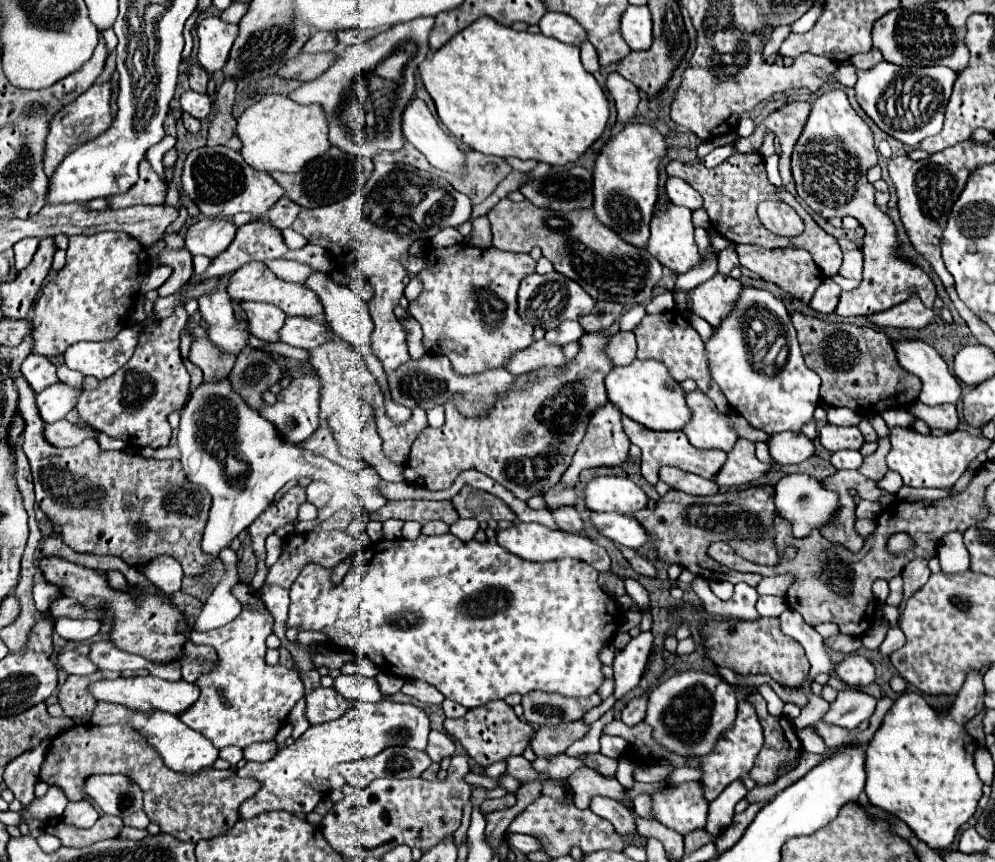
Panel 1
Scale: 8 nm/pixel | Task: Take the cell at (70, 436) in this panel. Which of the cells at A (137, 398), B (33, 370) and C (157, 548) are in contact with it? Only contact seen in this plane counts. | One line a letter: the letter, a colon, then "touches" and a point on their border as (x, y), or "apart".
A: touches (93, 428)
B: apart
C: touches (62, 446)

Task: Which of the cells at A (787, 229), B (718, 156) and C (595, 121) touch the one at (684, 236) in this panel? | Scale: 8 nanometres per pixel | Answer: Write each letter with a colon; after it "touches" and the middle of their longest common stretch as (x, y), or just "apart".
A: apart
B: apart
C: apart

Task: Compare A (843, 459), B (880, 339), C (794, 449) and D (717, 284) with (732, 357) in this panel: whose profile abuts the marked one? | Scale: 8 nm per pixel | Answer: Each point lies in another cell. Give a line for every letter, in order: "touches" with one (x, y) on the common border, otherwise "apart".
A: apart
B: touches (804, 358)
C: touches (785, 430)
D: touches (731, 309)

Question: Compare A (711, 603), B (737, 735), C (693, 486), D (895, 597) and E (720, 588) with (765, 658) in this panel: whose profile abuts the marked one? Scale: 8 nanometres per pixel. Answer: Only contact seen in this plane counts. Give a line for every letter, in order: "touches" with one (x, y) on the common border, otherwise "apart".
A: touches (738, 618)
B: apart
C: apart
D: apart
E: apart

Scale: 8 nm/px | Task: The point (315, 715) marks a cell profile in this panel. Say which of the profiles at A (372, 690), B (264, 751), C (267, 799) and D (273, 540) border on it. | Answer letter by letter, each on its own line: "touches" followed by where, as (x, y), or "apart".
A: touches (341, 695)
B: apart
C: touches (335, 719)
D: apart

